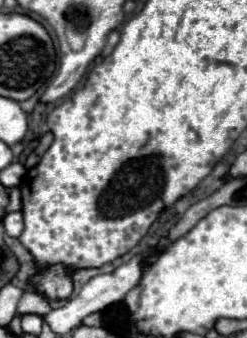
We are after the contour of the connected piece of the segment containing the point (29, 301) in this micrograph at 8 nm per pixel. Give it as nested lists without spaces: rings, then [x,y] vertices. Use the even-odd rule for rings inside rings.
[[[25,292],[17,306],[19,314],[47,314],[49,312],[49,300],[45,300],[41,294]]]

